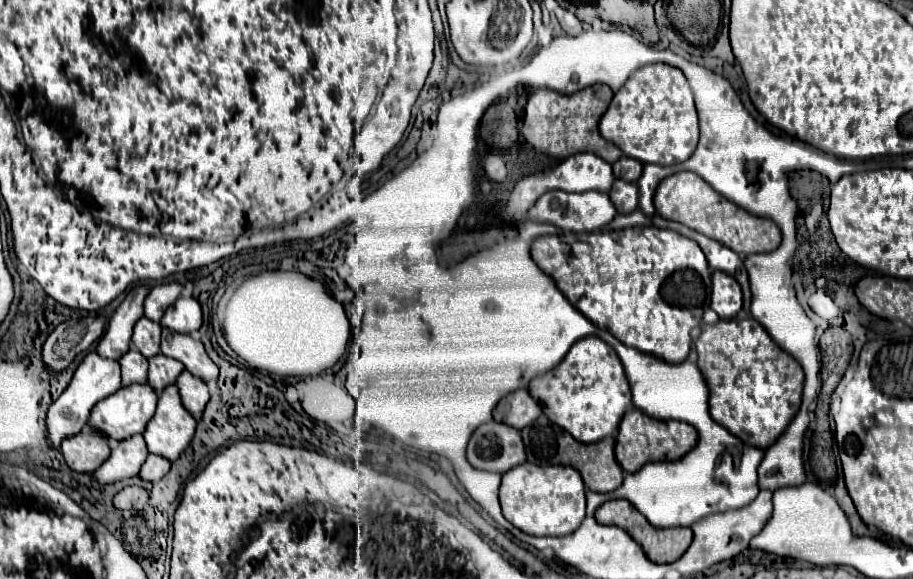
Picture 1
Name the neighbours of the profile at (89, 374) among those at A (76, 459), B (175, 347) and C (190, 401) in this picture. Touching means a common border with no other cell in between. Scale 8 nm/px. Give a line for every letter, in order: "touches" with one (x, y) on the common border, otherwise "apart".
A: touches (71, 435)
B: apart
C: apart

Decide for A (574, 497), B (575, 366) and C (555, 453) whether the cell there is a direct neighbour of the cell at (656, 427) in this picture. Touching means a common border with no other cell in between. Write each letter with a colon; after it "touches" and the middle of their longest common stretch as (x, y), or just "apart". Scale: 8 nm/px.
A: apart
B: touches (621, 420)
C: touches (615, 456)

